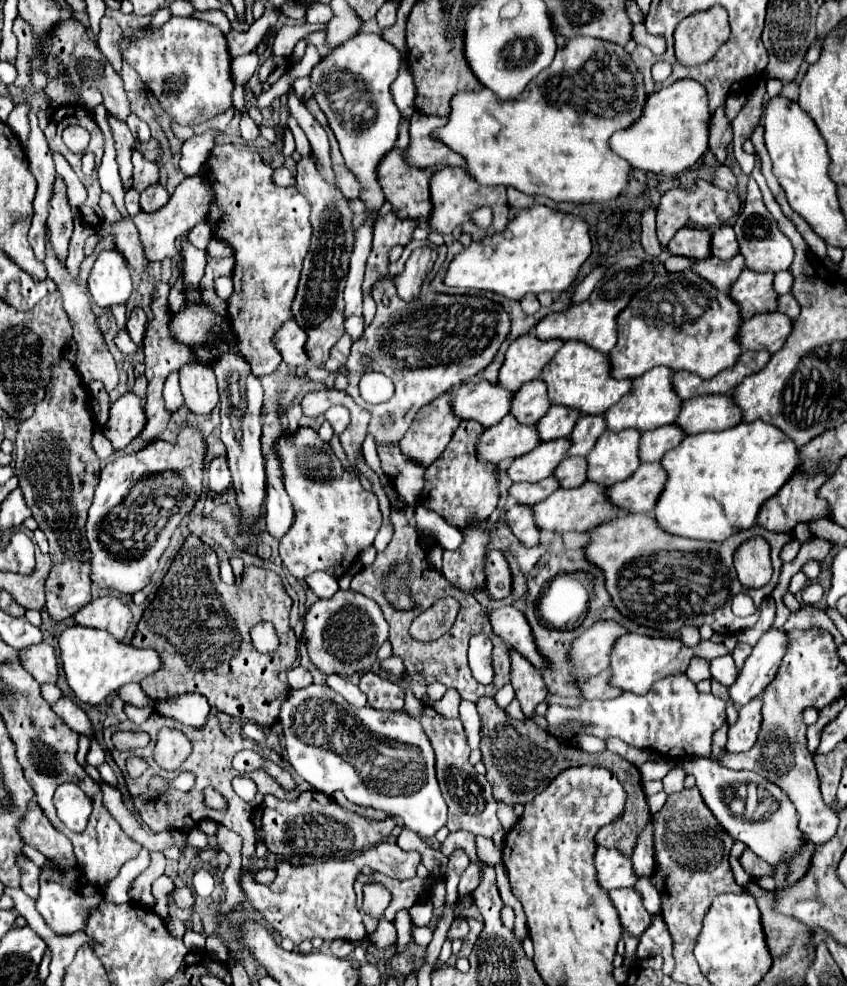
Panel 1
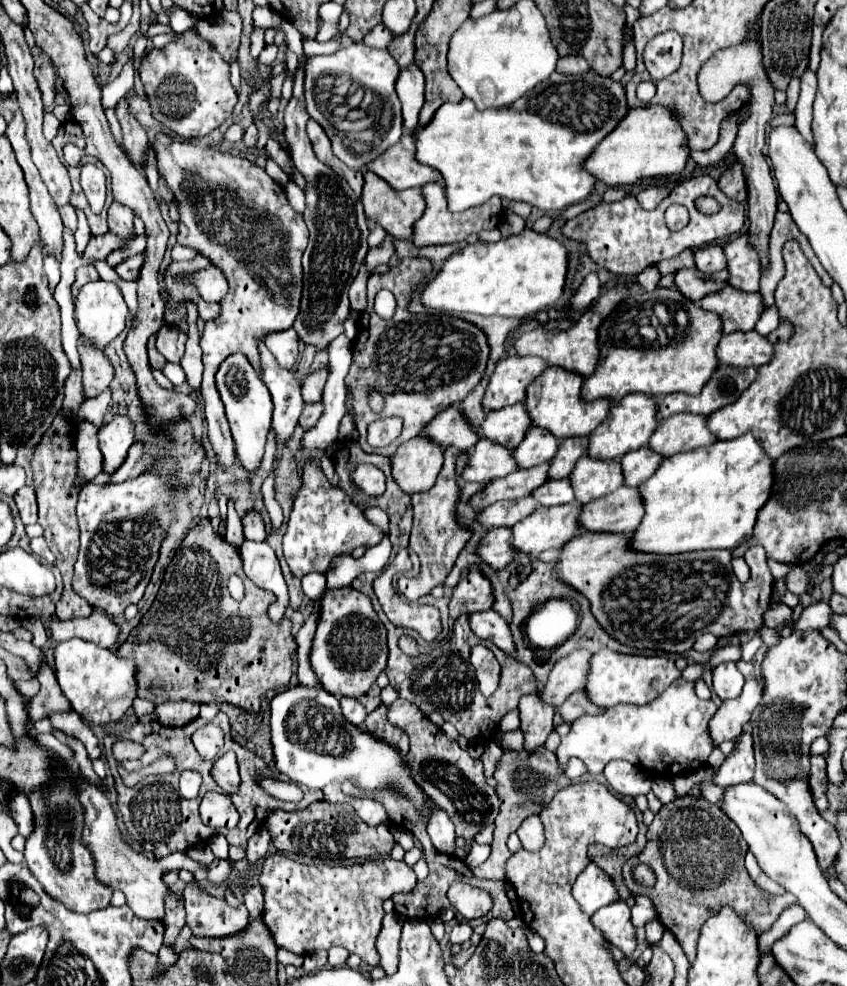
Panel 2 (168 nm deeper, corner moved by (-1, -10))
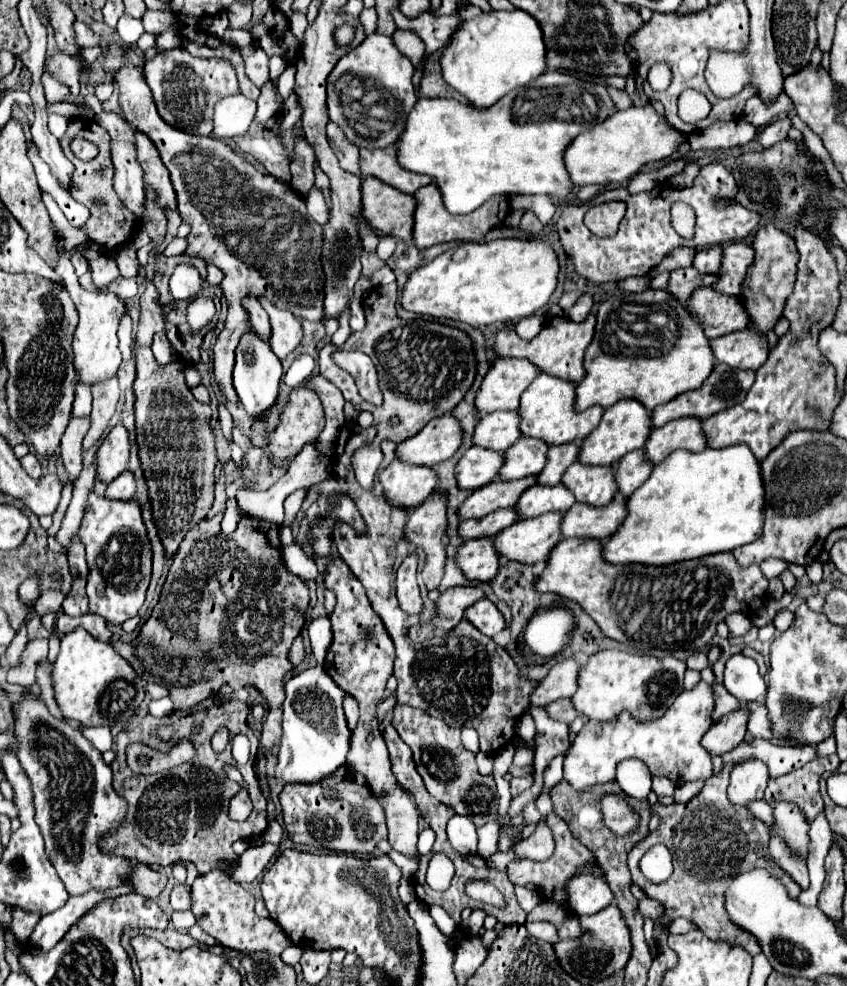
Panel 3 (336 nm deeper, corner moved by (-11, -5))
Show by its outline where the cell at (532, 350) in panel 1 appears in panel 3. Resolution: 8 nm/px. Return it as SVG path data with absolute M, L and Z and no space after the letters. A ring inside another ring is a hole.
M497 358L477 392L477 408L481 412L517 410L521 394L539 374L541 370L529 360Z

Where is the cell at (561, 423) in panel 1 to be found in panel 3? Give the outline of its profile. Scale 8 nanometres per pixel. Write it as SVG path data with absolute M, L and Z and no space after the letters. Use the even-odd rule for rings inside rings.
M529 436L519 438L507 452L505 464L499 470L501 480L517 480L529 474L539 474L547 464L547 442Z

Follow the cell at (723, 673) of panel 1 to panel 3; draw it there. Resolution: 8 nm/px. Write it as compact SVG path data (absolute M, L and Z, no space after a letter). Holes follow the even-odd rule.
M735 654L727 660L725 666L725 688L741 702L759 700L765 696L765 682L759 674L757 662L743 654Z

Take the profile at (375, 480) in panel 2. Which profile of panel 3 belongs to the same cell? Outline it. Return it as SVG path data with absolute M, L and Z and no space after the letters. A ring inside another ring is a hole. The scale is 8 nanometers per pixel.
M397 282L371 288L367 298L363 300L367 326L361 332L353 332L343 346L327 344L319 350L321 374L343 392L347 402L357 402L359 410L369 410L375 416L373 426L377 428L377 438L369 446L359 448L353 454L353 470L361 488L373 486L379 464L383 460L383 452L377 442L387 438L399 444L415 436L431 418L451 412L463 400L477 374L477 358L469 334L441 322L429 322L429 320L407 322L399 318L395 302L397 302ZM337 350L361 350L373 360L379 372L379 386L383 392L381 408L365 402L359 396L355 382L345 378L345 370L333 362L333 352ZM391 416L399 416L401 424L391 428L389 426Z

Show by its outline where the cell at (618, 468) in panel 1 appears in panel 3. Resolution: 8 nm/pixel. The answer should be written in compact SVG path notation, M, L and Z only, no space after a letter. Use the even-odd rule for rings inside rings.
M575 462L567 468L561 480L577 498L589 506L607 506L617 494L617 480L613 466L591 466Z

